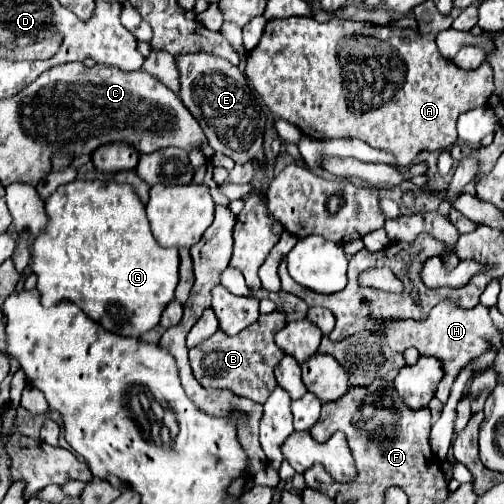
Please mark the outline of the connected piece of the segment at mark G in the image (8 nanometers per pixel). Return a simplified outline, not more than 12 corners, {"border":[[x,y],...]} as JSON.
{"border":[[73,180],[33,242],[41,302],[155,328],[179,252],[129,184]]}

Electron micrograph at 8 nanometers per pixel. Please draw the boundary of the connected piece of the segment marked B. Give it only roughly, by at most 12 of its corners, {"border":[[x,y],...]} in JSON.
{"border":[[287,312],[235,336],[217,330],[189,350],[205,388],[263,404],[285,356],[275,334]]}

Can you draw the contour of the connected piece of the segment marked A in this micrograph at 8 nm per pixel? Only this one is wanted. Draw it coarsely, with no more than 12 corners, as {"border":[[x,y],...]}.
{"border":[[267,22],[247,76],[275,120],[397,168],[449,150],[491,66],[435,34]]}

